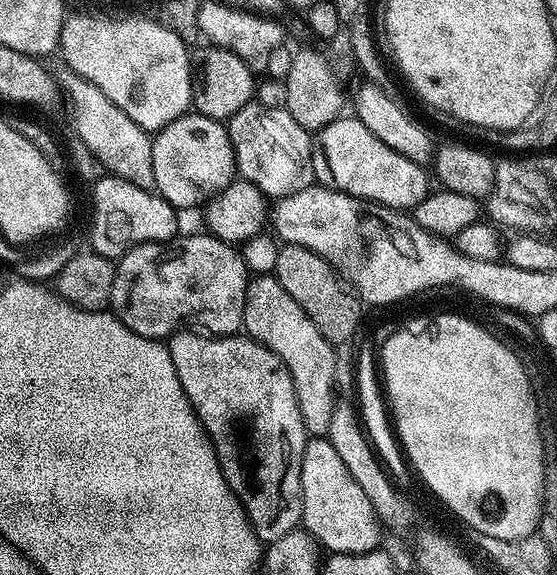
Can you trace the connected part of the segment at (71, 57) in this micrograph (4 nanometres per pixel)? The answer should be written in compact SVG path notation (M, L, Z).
M79 17L70 23L64 21L58 52L63 53L63 61L75 72L80 81L88 81L101 90L107 98L133 123L142 129L158 131L165 128L173 119L184 116L192 108L191 104L191 53L189 47L173 31L149 18L130 17L126 24L111 24L107 21L87 20Z

